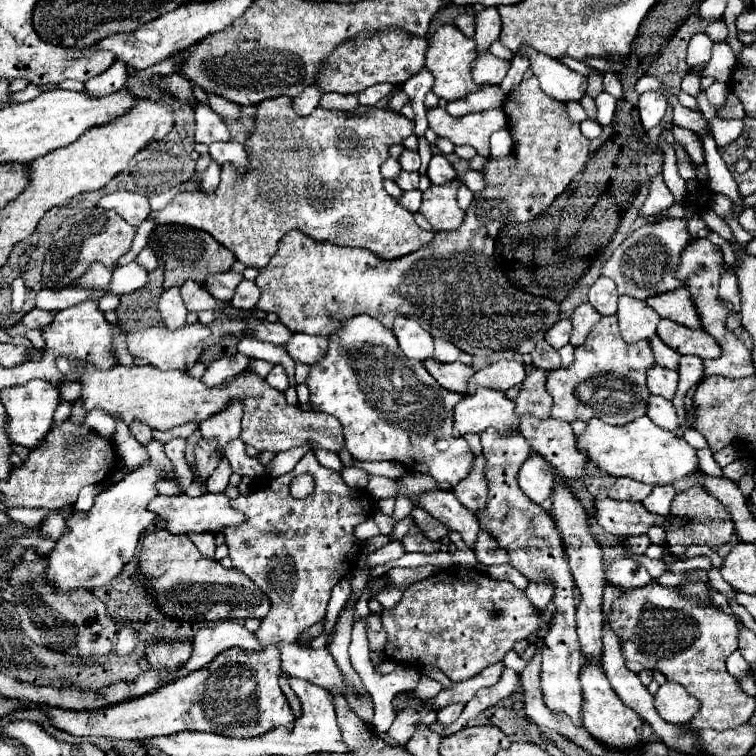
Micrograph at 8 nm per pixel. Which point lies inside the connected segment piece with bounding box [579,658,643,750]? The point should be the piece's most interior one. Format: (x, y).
(603, 714)

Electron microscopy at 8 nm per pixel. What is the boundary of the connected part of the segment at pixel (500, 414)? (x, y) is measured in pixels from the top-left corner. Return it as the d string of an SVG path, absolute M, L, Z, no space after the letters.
M477 390L473 396L465 396L453 414L453 436L465 436L469 432L481 434L487 428L505 434L519 430L521 416L515 414L515 400L507 398L501 390Z

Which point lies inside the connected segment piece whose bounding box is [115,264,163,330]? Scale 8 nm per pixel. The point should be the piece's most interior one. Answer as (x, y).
(139, 308)

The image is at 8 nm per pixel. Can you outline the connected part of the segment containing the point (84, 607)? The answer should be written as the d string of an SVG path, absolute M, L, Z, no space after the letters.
M27 548L19 562L7 572L7 582L15 590L17 600L17 614L21 618L21 628L25 634L39 646L47 646L57 652L71 652L77 656L91 656L111 652L115 648L115 632L117 626L107 616L105 604L95 598L89 590L69 590L69 592L55 592L53 584L45 576L47 558L39 556L37 550Z

